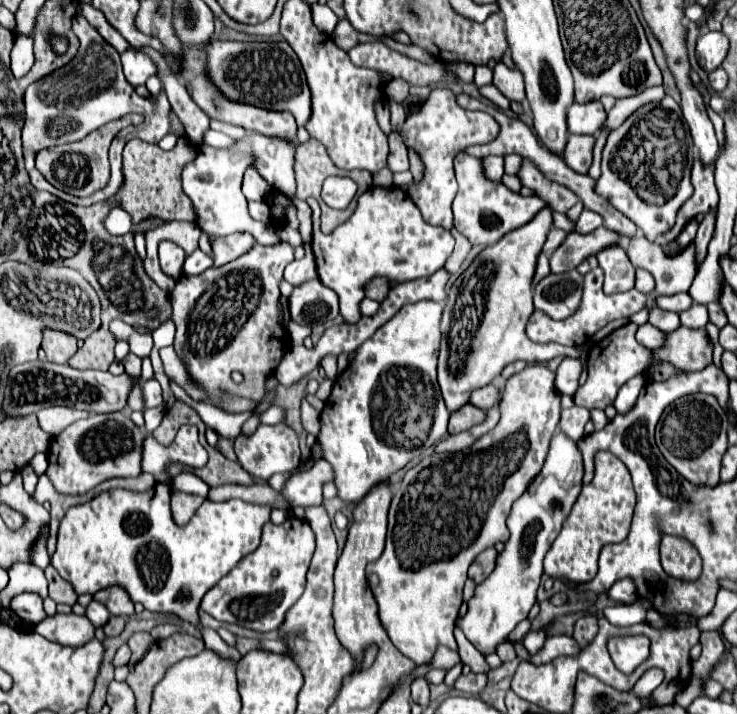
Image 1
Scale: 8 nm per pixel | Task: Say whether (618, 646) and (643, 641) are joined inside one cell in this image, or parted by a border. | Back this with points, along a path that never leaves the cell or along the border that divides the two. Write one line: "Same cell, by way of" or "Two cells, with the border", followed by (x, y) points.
Same cell, by way of (630, 647)

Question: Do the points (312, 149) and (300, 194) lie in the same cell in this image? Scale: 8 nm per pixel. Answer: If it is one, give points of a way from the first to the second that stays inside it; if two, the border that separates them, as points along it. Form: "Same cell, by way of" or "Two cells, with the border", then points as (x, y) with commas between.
Same cell, by way of (312, 174)

